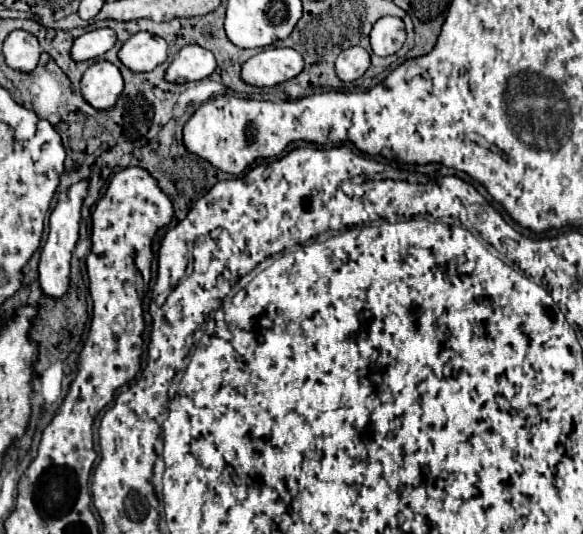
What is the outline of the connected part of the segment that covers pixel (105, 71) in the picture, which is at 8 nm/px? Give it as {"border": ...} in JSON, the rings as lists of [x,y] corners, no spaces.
{"border":[[[96,61],[82,77],[82,95],[94,109],[114,107],[124,89],[120,69],[110,61]]]}

